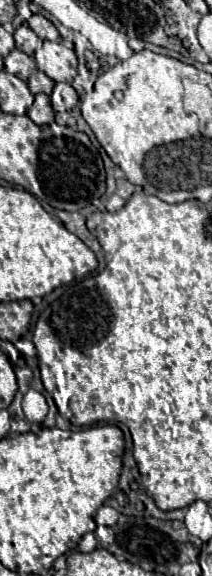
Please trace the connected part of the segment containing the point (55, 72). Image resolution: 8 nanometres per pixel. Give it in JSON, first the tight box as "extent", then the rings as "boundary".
{"extent":[34,41,76,83],"boundary":[[[44,41],[44,45],[40,49],[36,49],[34,53],[36,65],[40,71],[44,71],[50,79],[58,81],[66,81],[70,83],[76,77],[76,53],[68,47],[64,47],[62,43],[54,43],[54,41]]]}

